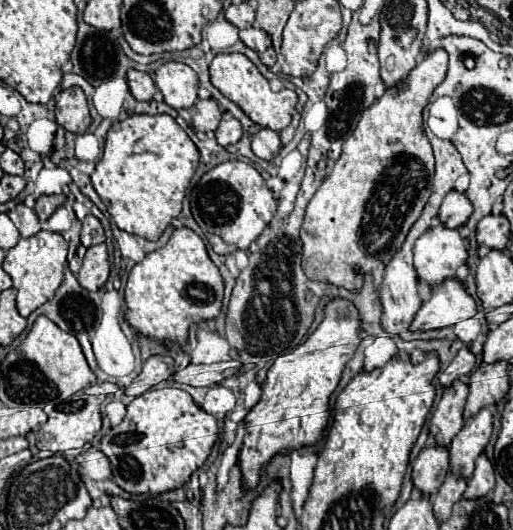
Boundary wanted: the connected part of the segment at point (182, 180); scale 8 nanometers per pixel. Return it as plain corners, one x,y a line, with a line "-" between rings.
130,115
128,119
118,121
118,123
114,123
114,125
110,127
108,137
106,137
106,145
104,145
102,159
96,163
96,171
92,173
92,185
94,185
96,193
100,195
100,199
104,201
104,205
106,205
112,221
114,221
122,231
132,233
132,235
138,235
138,237
144,237
144,239
148,239
148,241
158,241
160,235
164,233
164,229
170,225
170,221
172,221
174,217
178,217
180,211
182,211
182,199
184,199
186,187
190,185
190,179
192,179
192,175
194,175
194,171
196,171
196,167
198,167
198,157
200,157
200,155
198,155
196,145
192,143
192,139
186,135
186,131
184,131
170,115

